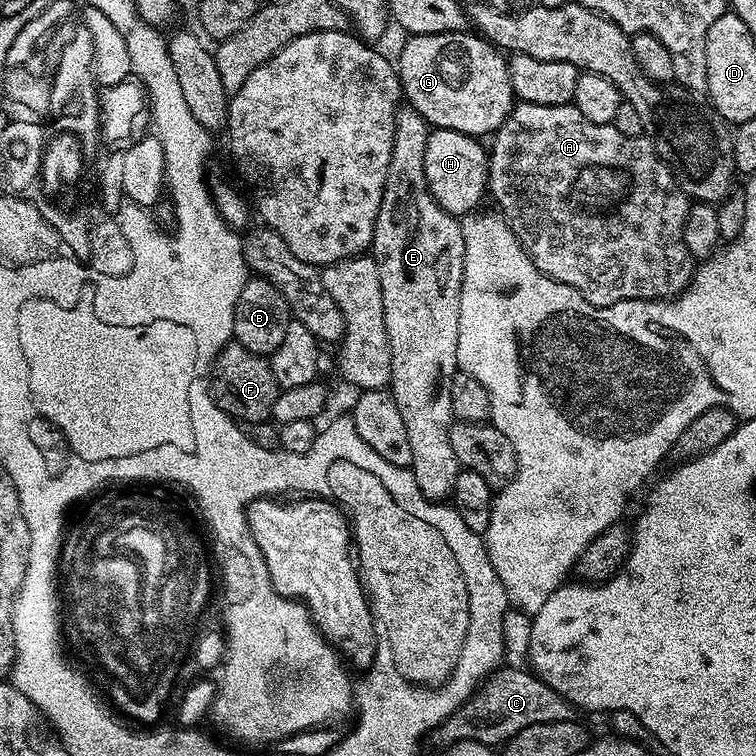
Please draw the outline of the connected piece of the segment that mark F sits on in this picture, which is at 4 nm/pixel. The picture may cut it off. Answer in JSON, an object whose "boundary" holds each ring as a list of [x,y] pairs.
{"boundary":[[[229,342],[224,349],[217,354],[216,361],[210,369],[210,391],[212,401],[233,420],[241,425],[272,420],[274,402],[279,398],[282,391],[276,383],[272,373],[272,365],[267,359],[242,345]]]}

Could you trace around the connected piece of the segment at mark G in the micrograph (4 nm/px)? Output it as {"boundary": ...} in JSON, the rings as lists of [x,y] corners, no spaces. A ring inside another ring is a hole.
{"boundary":[[[467,32],[450,34],[418,34],[408,36],[400,48],[400,60],[395,61],[400,77],[400,91],[407,107],[412,108],[432,128],[458,130],[477,138],[494,134],[506,122],[514,103],[510,74],[505,53],[495,44],[489,44],[483,36]]]}

